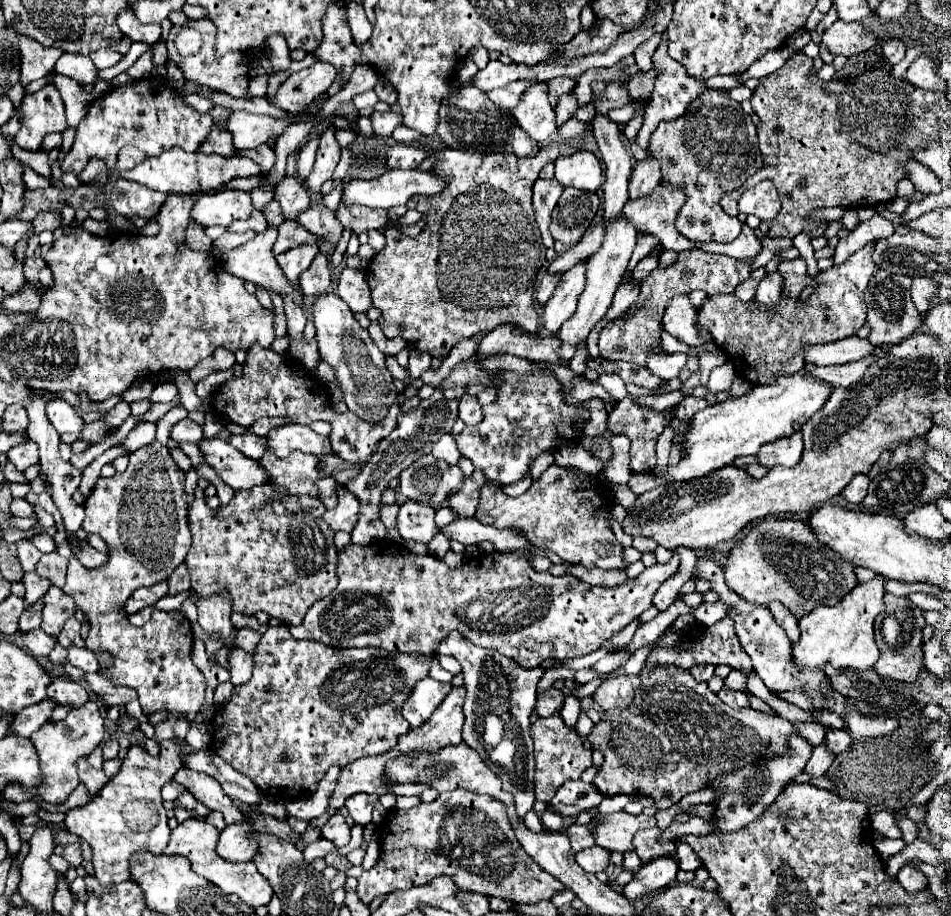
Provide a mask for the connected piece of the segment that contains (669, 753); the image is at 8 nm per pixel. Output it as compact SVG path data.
M658 666L654 670L644 668L640 680L642 688L636 692L630 710L604 712L602 720L588 736L592 748L600 748L604 754L604 764L594 778L594 786L604 796L650 796L654 798L658 810L670 808L672 804L680 802L682 796L706 786L710 778L754 764L762 756L776 754L782 750L782 746L786 746L786 734L798 734L796 728L780 716L768 716L752 708L732 710L714 692L708 690L708 684L696 682L688 670L678 666Z

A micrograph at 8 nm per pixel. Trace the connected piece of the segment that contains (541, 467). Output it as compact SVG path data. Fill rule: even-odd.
M542 452L534 462L532 462L532 478L533 481L548 468L554 464L554 454L552 452Z

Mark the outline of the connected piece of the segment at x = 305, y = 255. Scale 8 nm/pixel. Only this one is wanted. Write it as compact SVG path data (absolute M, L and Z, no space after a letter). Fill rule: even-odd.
M300 246L294 250L288 250L286 254L276 256L278 266L282 268L286 280L298 288L298 278L302 274L302 270L306 270L310 266L310 262L314 260L314 254L318 254L316 246Z

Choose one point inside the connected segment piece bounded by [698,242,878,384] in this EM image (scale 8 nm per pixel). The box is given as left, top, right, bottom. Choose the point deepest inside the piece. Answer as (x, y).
(762, 345)

